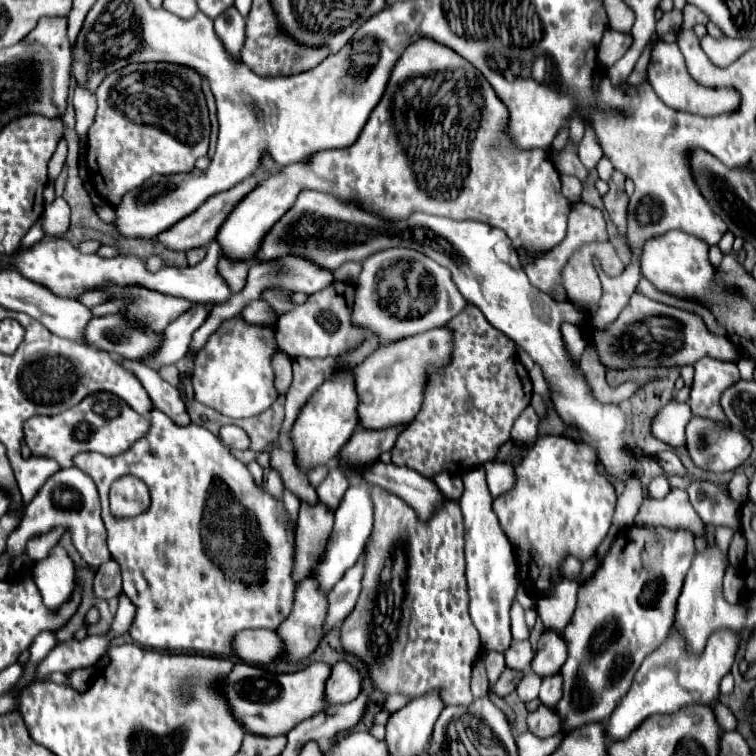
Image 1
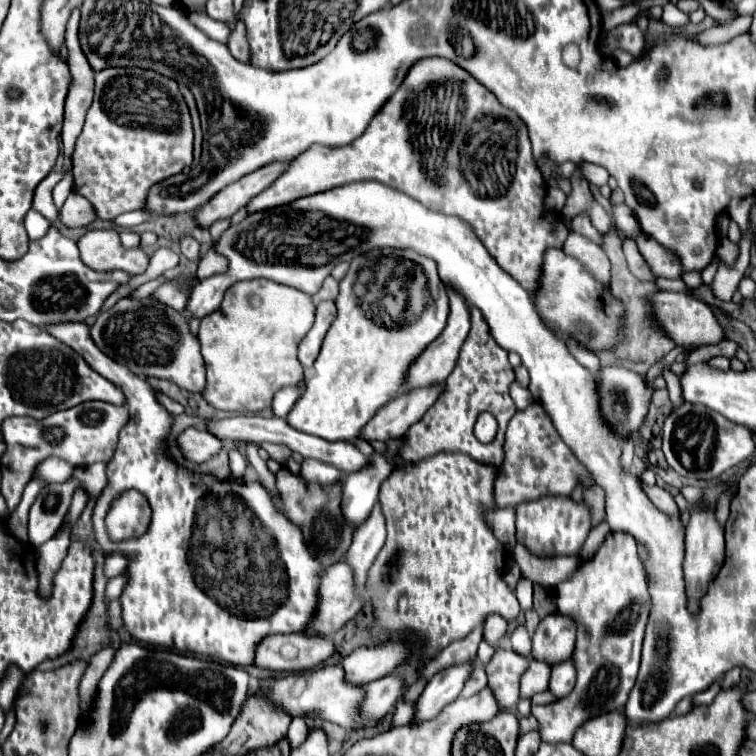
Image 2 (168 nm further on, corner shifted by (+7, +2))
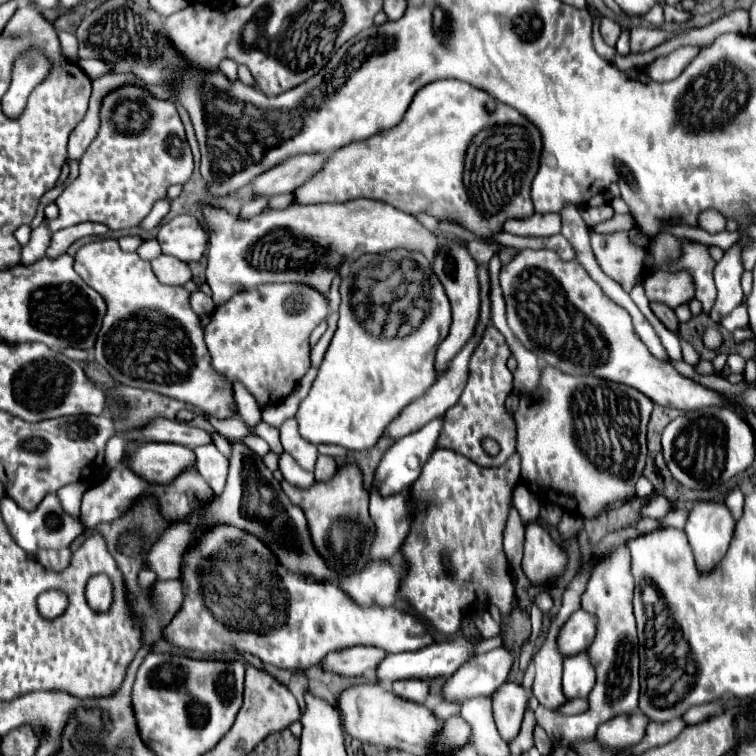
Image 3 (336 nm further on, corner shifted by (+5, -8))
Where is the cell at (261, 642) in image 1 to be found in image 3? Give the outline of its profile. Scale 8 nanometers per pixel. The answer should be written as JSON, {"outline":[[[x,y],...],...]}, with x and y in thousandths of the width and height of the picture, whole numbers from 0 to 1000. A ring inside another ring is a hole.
{"outline":[[[466,854],[455,860],[442,860],[423,876],[429,889],[442,889],[447,894],[479,894],[484,886],[495,886],[511,862],[495,854]]]}

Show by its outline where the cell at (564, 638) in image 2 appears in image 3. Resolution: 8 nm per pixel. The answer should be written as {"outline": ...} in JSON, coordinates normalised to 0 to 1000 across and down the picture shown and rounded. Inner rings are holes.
{"outline":[[[762,807],[741,831],[741,844],[735,852],[741,857],[741,868],[762,868],[762,862],[772,862],[788,839],[788,817],[772,807]]]}

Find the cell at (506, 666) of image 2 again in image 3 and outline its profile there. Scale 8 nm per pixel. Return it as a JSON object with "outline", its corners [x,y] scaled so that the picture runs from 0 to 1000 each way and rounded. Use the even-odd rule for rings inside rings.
{"outline":[[[669,899],[651,918],[653,955],[656,955],[661,974],[669,981],[675,981],[685,971],[696,931],[698,931],[698,913],[680,899]]]}

